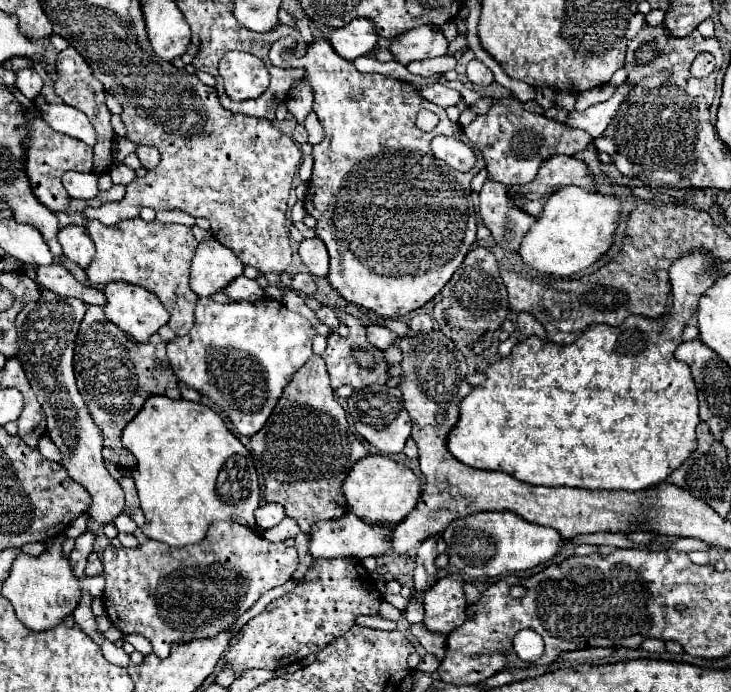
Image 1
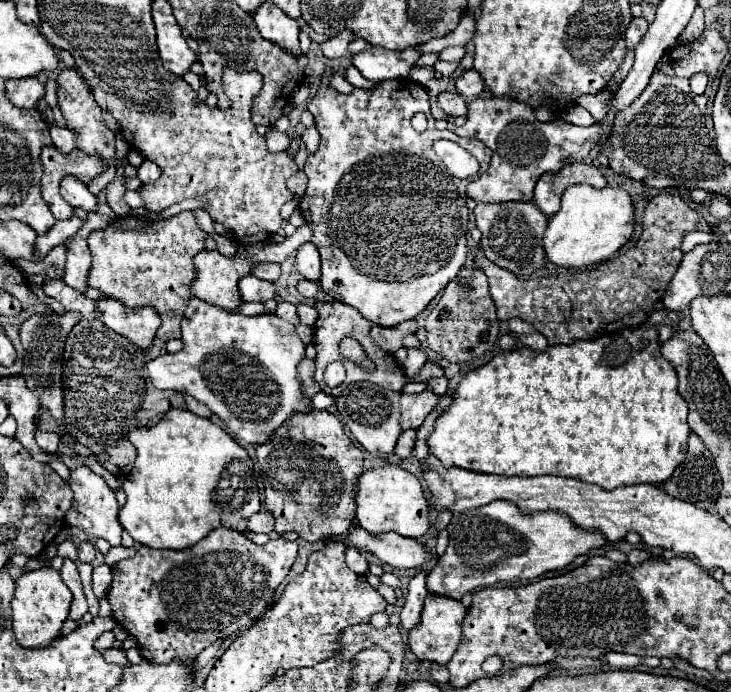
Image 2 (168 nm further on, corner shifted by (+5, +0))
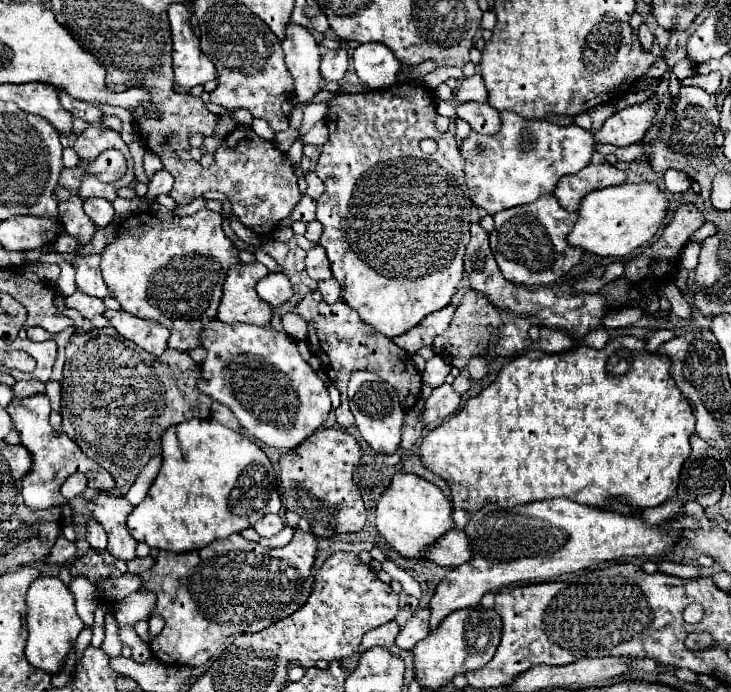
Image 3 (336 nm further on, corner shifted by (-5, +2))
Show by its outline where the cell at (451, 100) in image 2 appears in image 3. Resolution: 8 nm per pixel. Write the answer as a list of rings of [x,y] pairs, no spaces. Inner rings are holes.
[[[467,101],[467,103],[459,103],[457,105],[457,115],[467,121],[471,125],[471,129],[475,129],[477,133],[497,133],[499,131],[499,111],[491,109],[491,105],[487,103],[479,103],[479,101]]]

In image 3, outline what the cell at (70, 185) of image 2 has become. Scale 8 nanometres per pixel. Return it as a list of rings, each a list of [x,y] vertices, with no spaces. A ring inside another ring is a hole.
[[[89,197],[87,201],[83,201],[83,207],[85,207],[85,213],[93,219],[93,223],[97,227],[107,227],[115,215],[113,211],[113,205],[105,199],[97,199],[97,197]]]

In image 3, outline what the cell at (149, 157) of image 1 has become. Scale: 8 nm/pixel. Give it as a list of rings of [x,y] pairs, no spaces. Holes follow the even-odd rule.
[[[161,169],[161,171],[157,171],[155,175],[153,175],[153,179],[151,179],[151,183],[149,183],[149,191],[147,191],[147,199],[153,199],[153,197],[157,197],[157,195],[161,195],[161,193],[169,193],[171,191],[171,187],[173,187],[173,177],[171,177],[171,173],[167,171],[167,169]]]

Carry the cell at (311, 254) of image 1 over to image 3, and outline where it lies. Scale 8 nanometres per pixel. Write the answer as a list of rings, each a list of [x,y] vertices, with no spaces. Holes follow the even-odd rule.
[[[313,245],[309,251],[307,251],[307,257],[305,257],[305,269],[307,269],[307,275],[315,281],[323,281],[323,279],[331,279],[331,269],[329,269],[329,261],[327,261],[327,253],[321,245]]]

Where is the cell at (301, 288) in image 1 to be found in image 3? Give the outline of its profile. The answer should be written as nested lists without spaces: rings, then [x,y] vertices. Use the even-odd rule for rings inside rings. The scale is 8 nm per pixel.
[[[327,279],[327,281],[319,281],[319,283],[317,283],[317,291],[323,295],[323,299],[325,299],[327,303],[335,303],[335,301],[339,301],[339,291],[341,291],[341,287],[337,285],[335,279]]]

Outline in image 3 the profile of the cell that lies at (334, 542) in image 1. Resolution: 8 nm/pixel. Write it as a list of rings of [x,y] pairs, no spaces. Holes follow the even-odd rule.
[[[451,529],[447,535],[439,537],[439,541],[435,541],[433,545],[429,545],[425,549],[423,559],[437,563],[437,565],[445,565],[445,567],[457,567],[457,565],[469,561],[471,549],[469,549],[467,535],[463,531]]]

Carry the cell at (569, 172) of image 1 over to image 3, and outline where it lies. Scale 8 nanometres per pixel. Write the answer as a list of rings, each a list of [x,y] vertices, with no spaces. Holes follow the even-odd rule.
[[[589,163],[585,169],[581,169],[575,175],[567,175],[559,179],[559,185],[555,187],[553,195],[557,197],[559,205],[567,211],[577,211],[579,201],[595,189],[603,189],[609,185],[621,185],[625,183],[625,173],[609,163],[593,165]]]

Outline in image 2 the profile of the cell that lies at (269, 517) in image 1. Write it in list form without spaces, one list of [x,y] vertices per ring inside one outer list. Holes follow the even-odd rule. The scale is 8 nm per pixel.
[[[259,511],[259,513],[249,517],[247,529],[253,531],[253,533],[267,533],[269,535],[273,531],[273,525],[275,525],[273,515],[269,511]]]

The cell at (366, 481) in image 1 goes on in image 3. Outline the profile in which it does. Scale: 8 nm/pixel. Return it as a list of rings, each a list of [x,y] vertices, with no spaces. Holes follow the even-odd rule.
[[[397,473],[391,479],[391,485],[381,493],[375,507],[375,517],[381,537],[393,549],[397,549],[405,557],[419,559],[423,557],[423,551],[427,545],[431,545],[431,541],[435,543],[443,533],[453,527],[451,511],[451,501],[443,495],[437,485],[423,481],[423,477],[413,473]]]

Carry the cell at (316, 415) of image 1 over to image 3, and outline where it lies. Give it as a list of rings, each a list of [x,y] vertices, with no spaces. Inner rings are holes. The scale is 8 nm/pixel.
[[[319,427],[293,451],[279,457],[285,511],[293,511],[299,513],[299,517],[309,519],[309,525],[317,537],[333,537],[335,533],[351,533],[363,529],[367,509],[353,479],[361,459],[361,445],[353,435],[349,435],[347,429]]]

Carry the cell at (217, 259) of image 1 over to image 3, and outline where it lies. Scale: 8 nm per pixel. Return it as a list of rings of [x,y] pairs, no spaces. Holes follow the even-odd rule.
[[[259,261],[231,265],[223,283],[217,319],[223,323],[243,321],[265,327],[271,319],[271,307],[255,293],[255,283],[267,273],[267,267]]]

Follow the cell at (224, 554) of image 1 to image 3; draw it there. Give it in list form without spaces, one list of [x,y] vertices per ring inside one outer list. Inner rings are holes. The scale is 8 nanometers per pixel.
[[[295,529],[293,539],[285,547],[269,549],[255,541],[247,541],[243,535],[231,535],[227,539],[213,541],[211,545],[189,551],[189,553],[171,553],[159,551],[155,565],[141,573],[143,587],[141,593],[153,593],[157,597],[151,615],[165,619],[163,631],[149,641],[155,661],[171,667],[201,667],[205,665],[229,639],[235,639],[241,633],[255,633],[267,629],[271,623],[295,613],[311,593],[311,567],[315,561],[317,539],[313,533]]]

